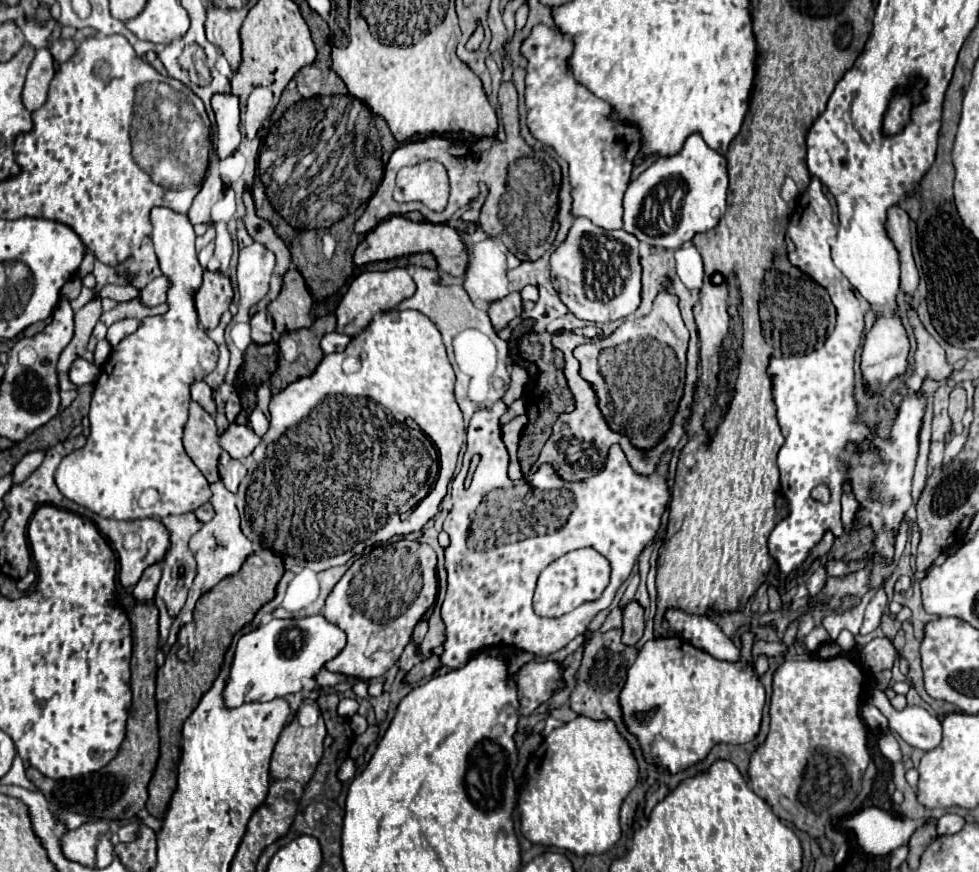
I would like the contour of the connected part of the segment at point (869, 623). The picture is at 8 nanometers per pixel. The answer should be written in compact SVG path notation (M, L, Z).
M879 590L867 606L865 620L863 620L863 626L861 626L861 634L869 634L869 632L873 632L875 628L881 626L881 616L883 616L885 608L887 608L887 596L885 596L883 590Z

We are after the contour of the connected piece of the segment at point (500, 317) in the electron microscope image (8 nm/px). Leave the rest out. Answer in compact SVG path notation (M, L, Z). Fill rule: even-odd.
M511 292L509 296L493 302L489 306L489 318L491 318L495 332L501 332L503 328L507 328L507 324L513 318L521 316L521 312L523 312L523 302L521 302L519 292Z

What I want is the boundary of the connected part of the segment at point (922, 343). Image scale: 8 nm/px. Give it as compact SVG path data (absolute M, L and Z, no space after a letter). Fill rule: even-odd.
M911 310L911 324L915 326L917 350L915 350L915 370L909 376L907 384L913 390L919 390L925 376L931 376L935 380L947 378L951 374L951 366L945 362L945 350L933 340L933 336L929 332L925 332L925 328L921 326L921 322L913 310Z

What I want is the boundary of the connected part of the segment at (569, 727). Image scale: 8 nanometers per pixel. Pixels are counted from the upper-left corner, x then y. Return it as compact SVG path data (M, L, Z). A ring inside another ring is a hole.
M577 716L561 728L555 728L543 740L543 754L541 758L533 758L527 776L527 786L519 792L517 798L517 808L521 814L521 832L525 834L525 838L543 846L565 848L583 856L601 854L619 840L619 808L625 796L637 784L639 766L629 742L619 734L611 718L593 720L587 716Z

